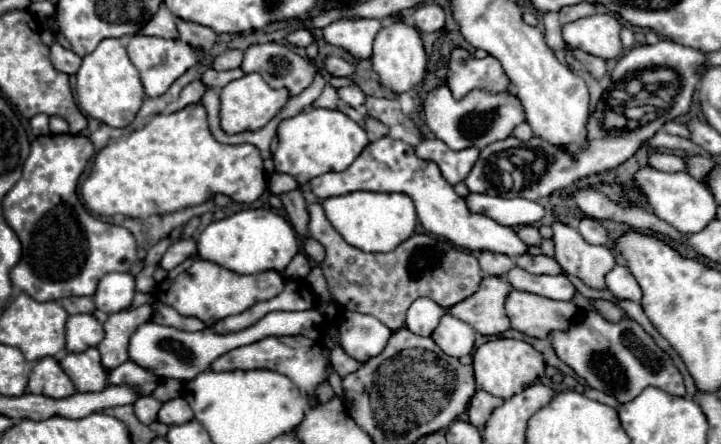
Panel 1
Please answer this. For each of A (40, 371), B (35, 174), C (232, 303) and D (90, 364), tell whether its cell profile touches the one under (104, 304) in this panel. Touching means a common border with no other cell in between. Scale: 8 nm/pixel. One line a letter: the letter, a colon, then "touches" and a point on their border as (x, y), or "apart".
A: apart
B: touches (108, 273)
C: apart
D: apart

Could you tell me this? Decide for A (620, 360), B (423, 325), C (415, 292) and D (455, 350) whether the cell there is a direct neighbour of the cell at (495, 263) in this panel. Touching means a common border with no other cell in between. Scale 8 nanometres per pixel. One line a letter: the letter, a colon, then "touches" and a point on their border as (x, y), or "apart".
A: apart
B: apart
C: touches (479, 265)
D: apart

